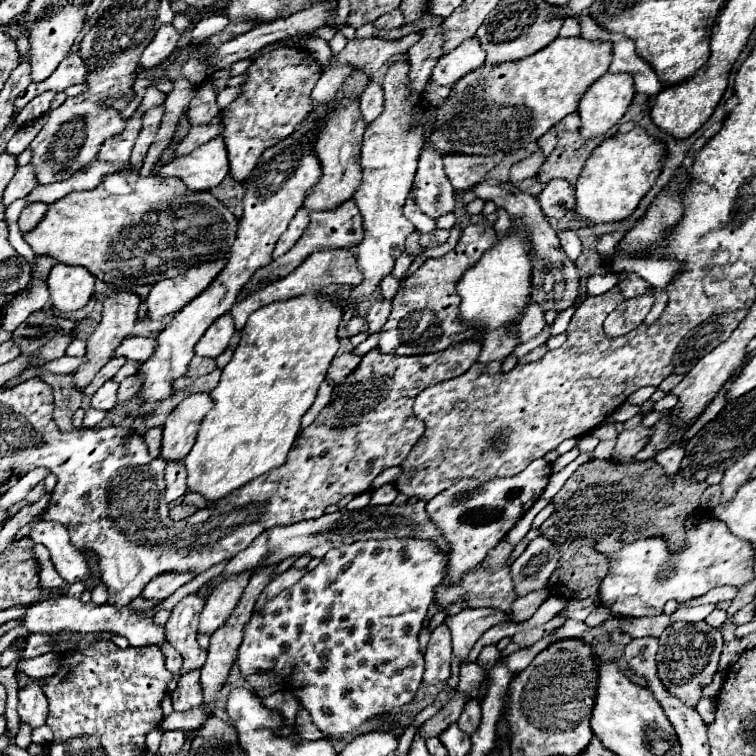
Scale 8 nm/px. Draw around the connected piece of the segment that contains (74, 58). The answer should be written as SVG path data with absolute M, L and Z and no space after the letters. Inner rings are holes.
M70 52L46 80L40 83L31 83L24 94L24 98L34 98L44 92L56 92L56 88L68 88L83 83L88 75L88 68L80 56L80 52Z

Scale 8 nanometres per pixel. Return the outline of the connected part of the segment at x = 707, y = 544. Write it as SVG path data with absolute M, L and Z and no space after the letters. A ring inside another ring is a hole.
M696 518L688 520L688 542L678 558L670 554L668 544L660 538L624 544L624 548L610 552L610 558L610 572L600 584L600 602L610 608L614 616L658 616L672 598L686 602L716 586L740 588L754 576L754 548L746 540L736 538L716 518L704 524L698 522L698 526Z

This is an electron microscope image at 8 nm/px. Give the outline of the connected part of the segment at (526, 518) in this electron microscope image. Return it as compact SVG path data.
M540 497L534 505L522 516L522 518L516 523L514 528L506 535L506 540L509 544L516 546L529 532L534 517L540 510L546 507L549 500Z

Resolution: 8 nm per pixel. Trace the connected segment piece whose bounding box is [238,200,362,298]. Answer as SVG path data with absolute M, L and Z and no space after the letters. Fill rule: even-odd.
M348 200L346 204L342 204L340 208L334 210L324 210L324 212L310 212L310 224L304 230L304 234L300 236L300 240L296 242L294 248L290 248L290 252L286 252L284 256L272 260L270 264L262 266L260 270L254 272L254 276L242 286L240 296L238 298L246 298L252 292L288 276L290 272L294 272L312 252L316 250L324 250L324 248L348 248L348 244L352 244L352 240L362 240L362 220L360 220L360 210L356 208L356 204L352 204L352 200Z

